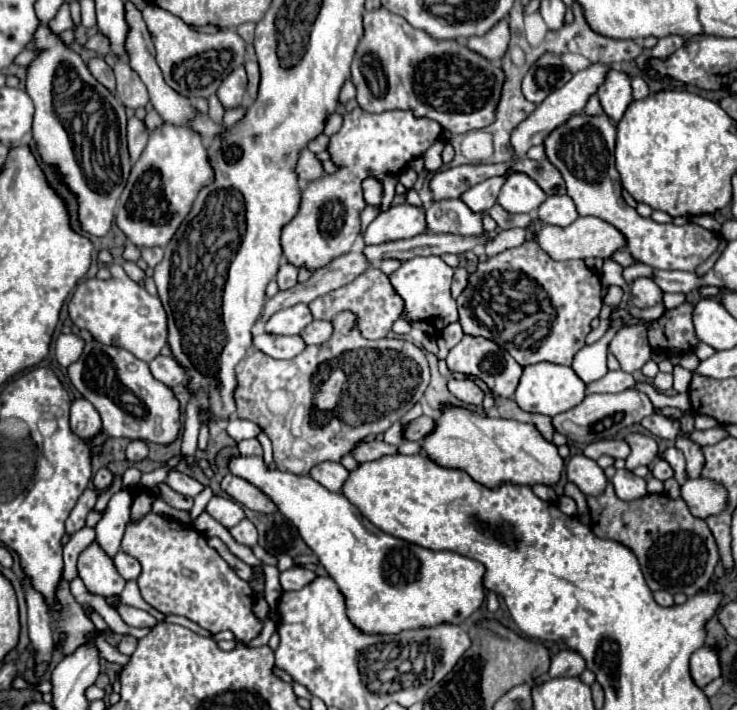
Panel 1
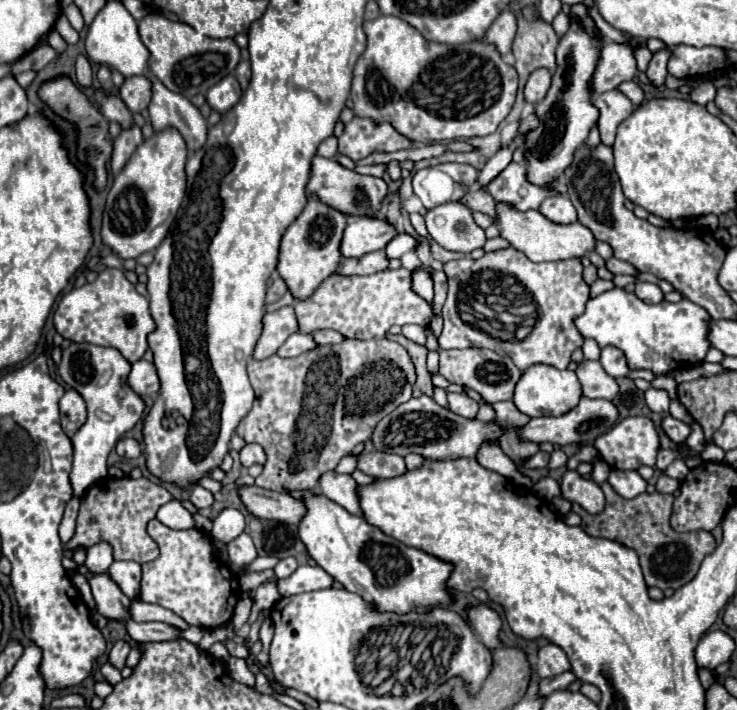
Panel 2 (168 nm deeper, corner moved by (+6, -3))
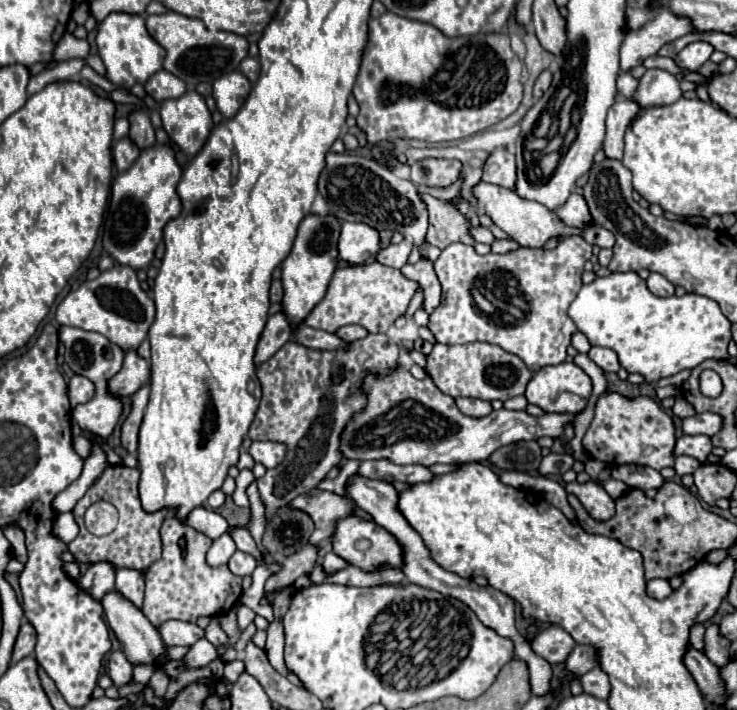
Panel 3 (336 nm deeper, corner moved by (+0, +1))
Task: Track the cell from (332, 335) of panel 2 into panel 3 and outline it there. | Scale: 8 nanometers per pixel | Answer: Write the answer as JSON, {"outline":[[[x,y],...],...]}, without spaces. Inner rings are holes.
{"outline":[[[342,326],[334,332],[338,338],[346,340],[346,342],[352,342],[352,340],[358,340],[358,338],[364,338],[368,332],[362,328],[362,326]]]}

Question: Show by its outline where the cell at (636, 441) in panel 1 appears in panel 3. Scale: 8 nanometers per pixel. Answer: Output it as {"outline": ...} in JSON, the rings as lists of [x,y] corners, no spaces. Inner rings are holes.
{"outline":[[[606,392],[596,402],[596,414],[590,428],[584,434],[584,448],[592,458],[606,464],[642,464],[654,470],[674,466],[674,424],[672,418],[650,398],[628,400],[620,394]]]}

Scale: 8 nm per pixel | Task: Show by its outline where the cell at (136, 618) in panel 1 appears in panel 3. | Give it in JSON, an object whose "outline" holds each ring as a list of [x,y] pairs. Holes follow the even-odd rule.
{"outline":[[[168,620],[166,624],[158,626],[158,632],[166,646],[192,646],[198,638],[204,636],[202,628],[182,620]]]}

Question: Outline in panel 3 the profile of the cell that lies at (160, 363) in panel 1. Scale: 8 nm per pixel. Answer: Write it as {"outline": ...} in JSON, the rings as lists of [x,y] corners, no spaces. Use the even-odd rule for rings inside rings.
{"outline":[[[126,352],[122,370],[110,380],[110,390],[118,396],[132,396],[150,382],[150,366],[136,352]]]}

